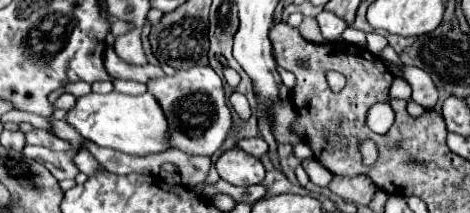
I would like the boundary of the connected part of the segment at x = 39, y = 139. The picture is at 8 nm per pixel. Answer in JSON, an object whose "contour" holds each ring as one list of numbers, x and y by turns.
{"contour":[[32,129,32,131,24,133,24,137,26,137,26,143,42,145,42,147,52,147,52,149,58,149,58,151,76,149,76,147,72,147,70,143,64,143,62,139,58,139,54,133,50,133,50,131,46,131,46,129]]}

